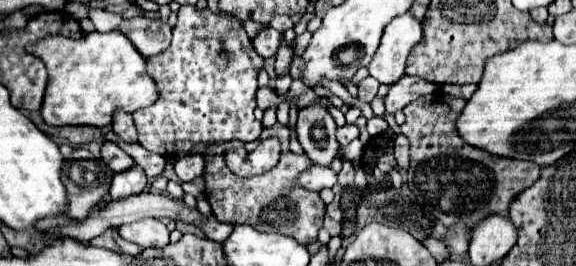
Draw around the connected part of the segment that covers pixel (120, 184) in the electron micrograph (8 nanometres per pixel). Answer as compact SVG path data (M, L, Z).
M131 166L125 172L113 174L113 182L111 182L109 192L111 192L111 198L117 200L117 198L127 198L127 196L139 194L145 190L145 186L147 186L147 176L145 176L143 168Z

